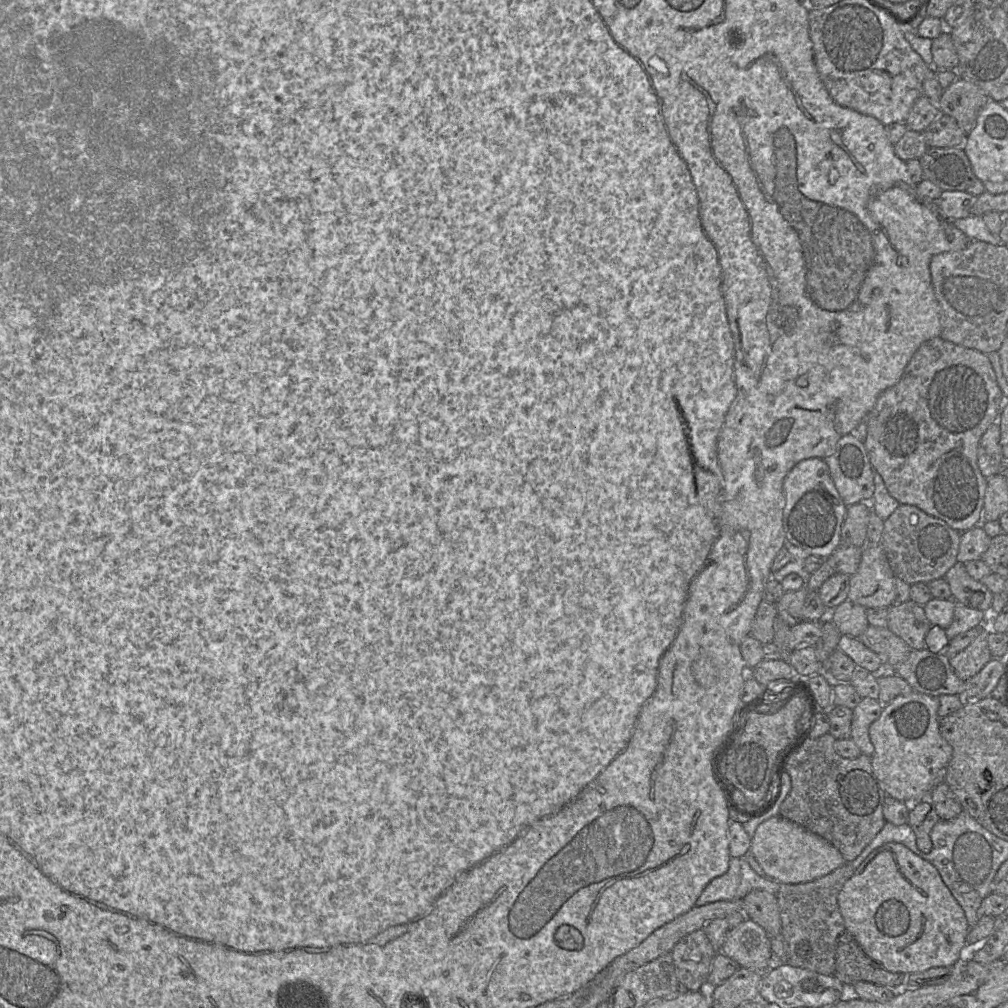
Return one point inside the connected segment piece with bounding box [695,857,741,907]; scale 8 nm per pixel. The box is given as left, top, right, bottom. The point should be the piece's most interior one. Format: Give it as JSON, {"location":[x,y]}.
{"location":[724,887]}

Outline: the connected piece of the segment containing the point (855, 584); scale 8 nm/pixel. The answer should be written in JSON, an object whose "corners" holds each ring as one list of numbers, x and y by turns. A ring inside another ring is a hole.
{"corners":[[866,544,855,573,850,576,847,600,866,609,895,603,895,576,880,544]]}

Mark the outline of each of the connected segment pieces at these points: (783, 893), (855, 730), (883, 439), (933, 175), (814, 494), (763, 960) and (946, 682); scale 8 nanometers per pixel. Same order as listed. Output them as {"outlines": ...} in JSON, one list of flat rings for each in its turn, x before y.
{"outlines":[[[844,863,818,879,797,883,781,883,776,895,782,923,781,935,787,943,786,963,824,975,834,975,838,937,846,932,839,911,838,894,853,875,850,863]],[[862,698,852,710,850,739,859,748,861,754,868,757,874,753,874,746,869,738,869,727,881,715,883,706,878,700]],[[941,336,923,342,913,354,901,378,893,386,885,389,877,398,874,407,866,416,867,437,864,441,869,460,874,470,882,477,889,494,900,505,912,505,930,516,944,521,952,529,962,533,984,522,982,508,986,491,987,479,982,475,977,463,979,441,987,428,998,420,1002,404,1006,398,998,386,992,365,983,352,954,344]],[[927,147,918,160,922,178,931,181,942,191,962,191,976,197,985,191,963,147]],[[809,458,796,464,784,479,783,491,785,543,800,547,810,555,828,558,841,544,841,528,847,506,834,485,824,459]],[[746,918,730,932,720,952,736,961,740,967,748,968,759,973,765,973,773,965,769,935,760,925,749,918]],[[926,648,912,650,896,674,917,693,931,697,962,695,964,681,952,670,949,658]]]}

